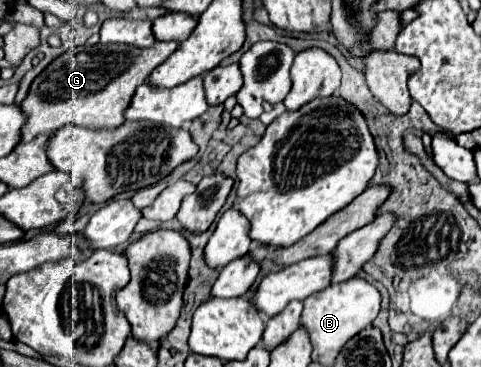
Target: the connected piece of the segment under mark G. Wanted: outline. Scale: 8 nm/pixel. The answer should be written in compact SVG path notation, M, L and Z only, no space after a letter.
M156 42L150 48L136 48L130 44L96 44L96 46L76 46L64 54L60 54L56 60L50 62L50 66L32 82L30 92L26 100L22 102L22 112L26 114L26 124L22 128L22 142L34 140L38 134L54 134L64 124L78 124L92 130L104 130L104 128L116 128L124 122L126 106L130 106L130 98L134 96L134 90L138 84L146 82L150 72L160 66L174 50L178 48L178 42Z

